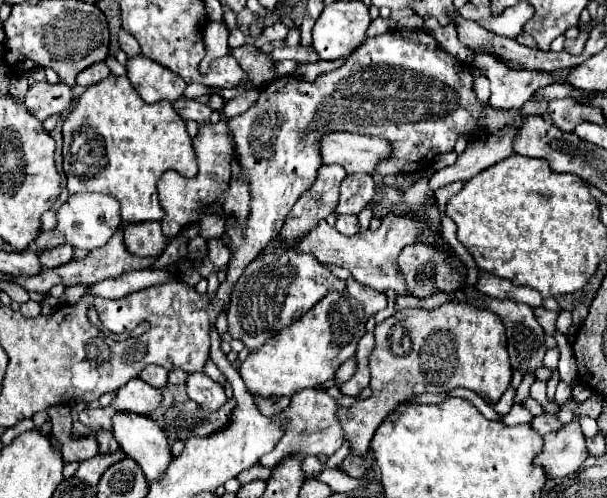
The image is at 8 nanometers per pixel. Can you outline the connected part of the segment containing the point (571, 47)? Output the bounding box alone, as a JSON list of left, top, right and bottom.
[565,33,589,55]

